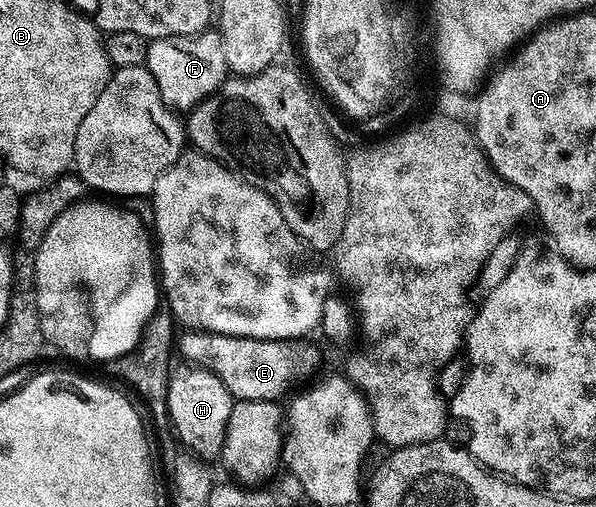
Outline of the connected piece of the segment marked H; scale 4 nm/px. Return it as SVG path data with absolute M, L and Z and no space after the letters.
M182 365L182 370L174 369L169 376L169 391L167 392L167 404L169 405L169 420L172 433L177 433L177 438L182 447L190 454L196 455L201 460L220 459L223 440L227 432L227 420L231 416L231 408L234 404L233 397L223 388L223 382L209 370L203 370L200 366Z

